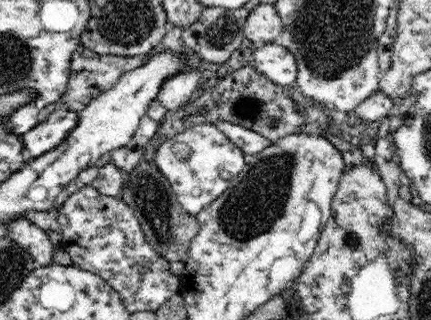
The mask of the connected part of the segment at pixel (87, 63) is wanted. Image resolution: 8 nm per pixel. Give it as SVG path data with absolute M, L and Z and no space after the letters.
M80 45L75 49L71 60L70 79L73 82L66 89L66 93L62 95L55 103L47 105L38 113L39 124L43 123L51 113L59 109L67 109L69 111L80 112L92 99L115 85L116 81L127 71L131 71L137 67L141 67L146 58L142 56L121 57L120 55L99 55L85 46Z

